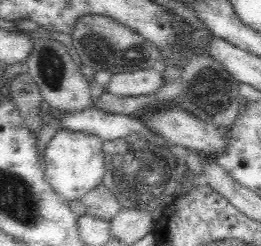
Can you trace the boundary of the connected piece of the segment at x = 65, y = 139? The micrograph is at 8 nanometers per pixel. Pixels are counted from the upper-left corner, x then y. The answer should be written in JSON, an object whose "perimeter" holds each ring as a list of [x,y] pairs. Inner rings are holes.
{"perimeter":[[[57,129],[46,146],[44,163],[45,177],[50,186],[68,201],[82,198],[89,190],[103,182],[105,161],[102,151],[103,140],[95,134],[74,130]]]}

